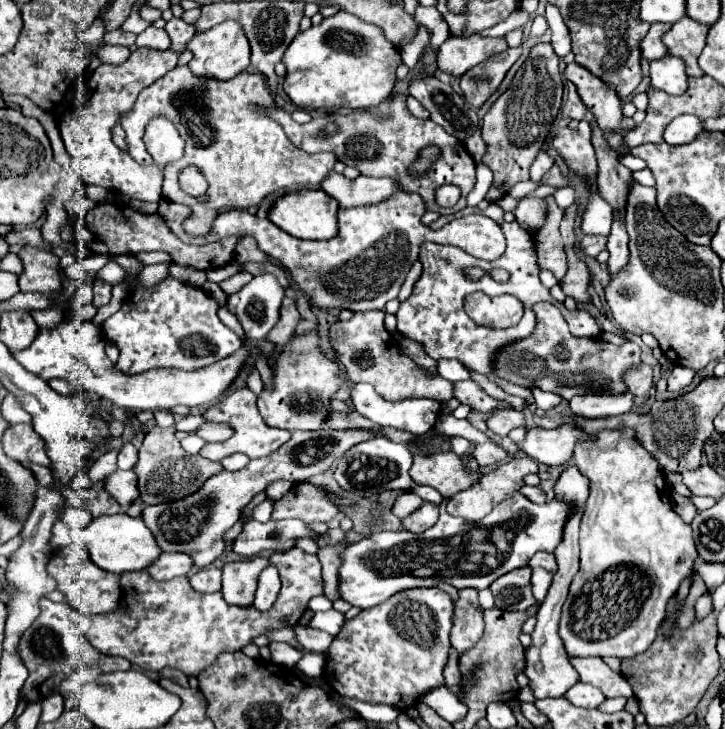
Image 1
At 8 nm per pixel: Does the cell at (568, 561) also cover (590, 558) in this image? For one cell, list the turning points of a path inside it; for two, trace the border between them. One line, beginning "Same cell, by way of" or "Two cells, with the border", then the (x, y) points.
Two cells, with the border (563, 641), (558, 633), (558, 625), (563, 604), (570, 592), (570, 585), (580, 568), (580, 544), (578, 537), (584, 508)

